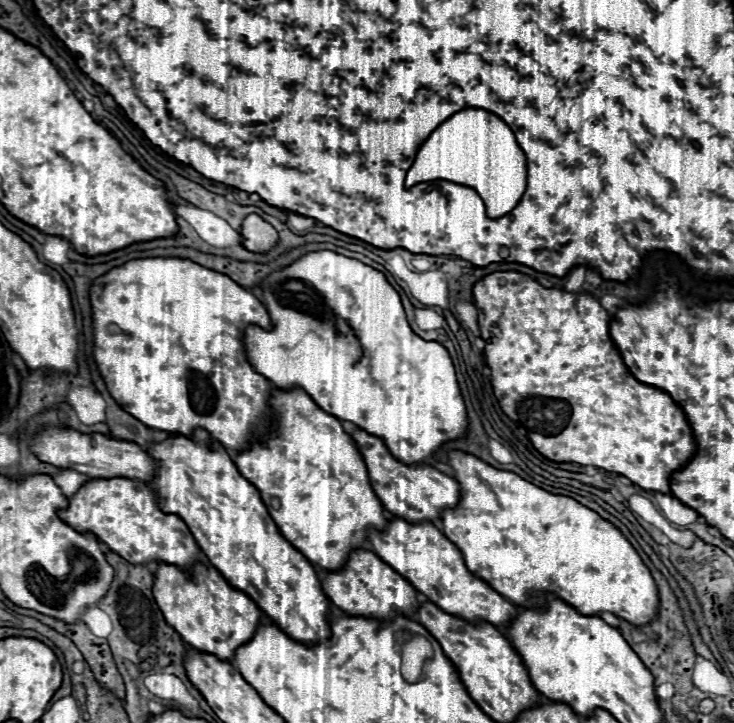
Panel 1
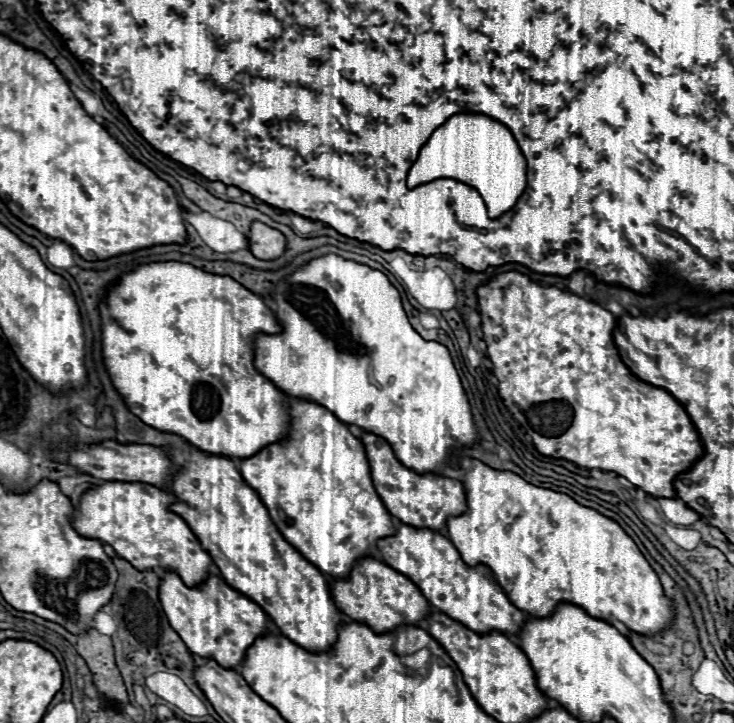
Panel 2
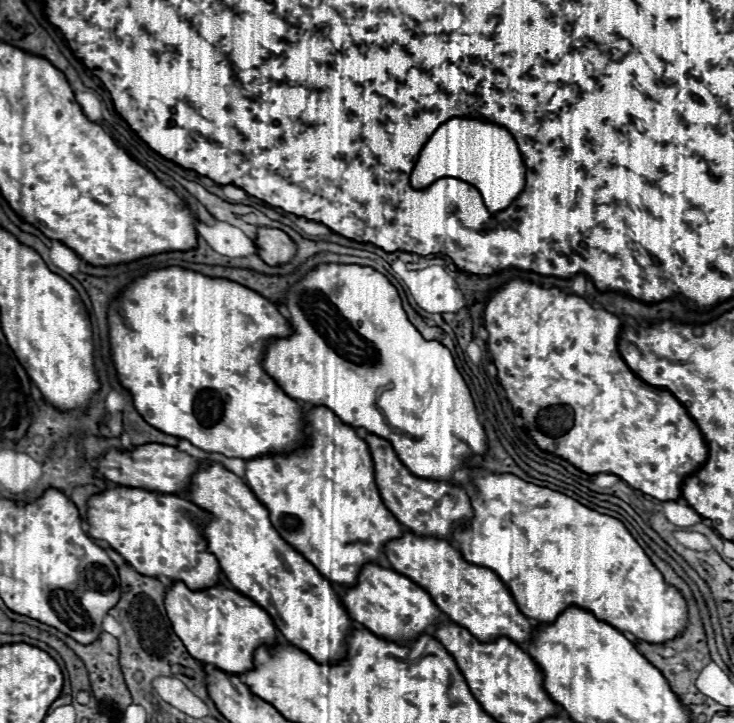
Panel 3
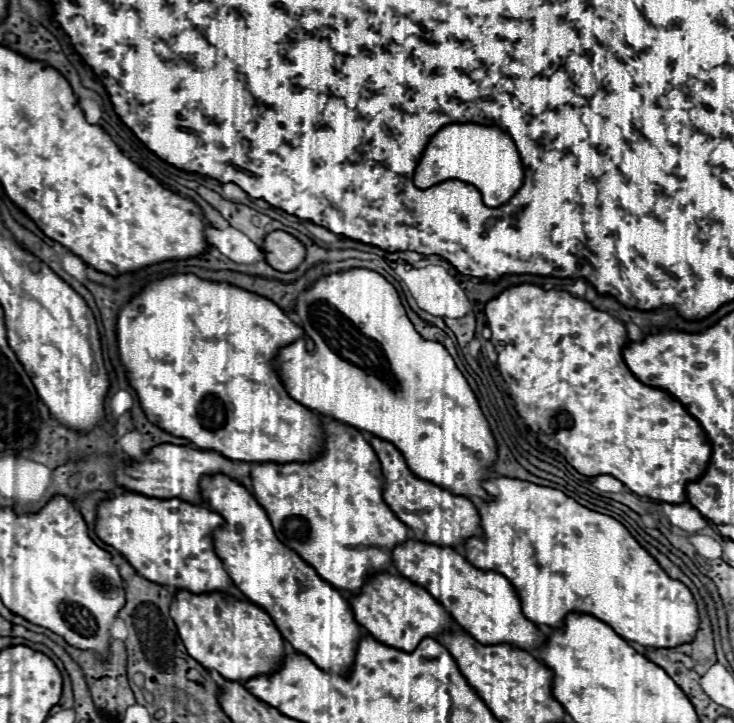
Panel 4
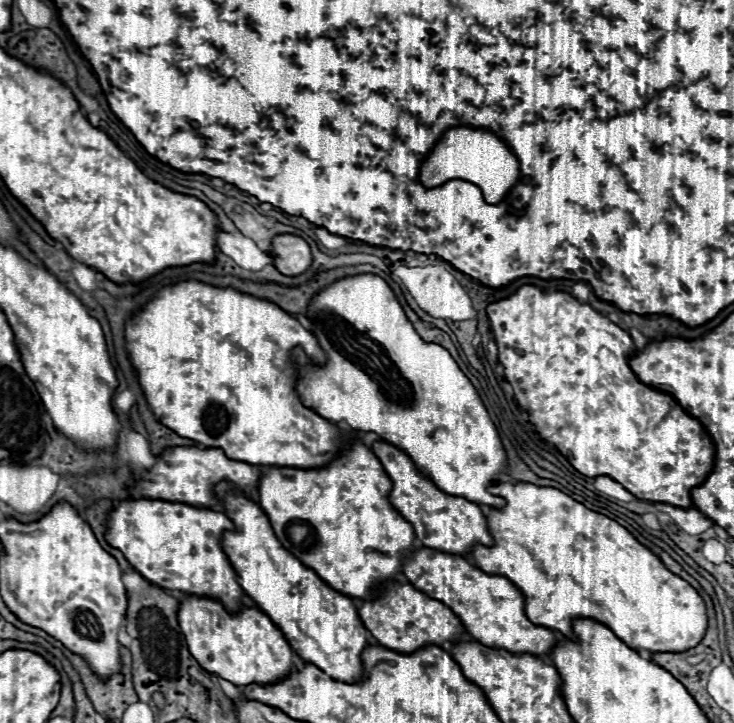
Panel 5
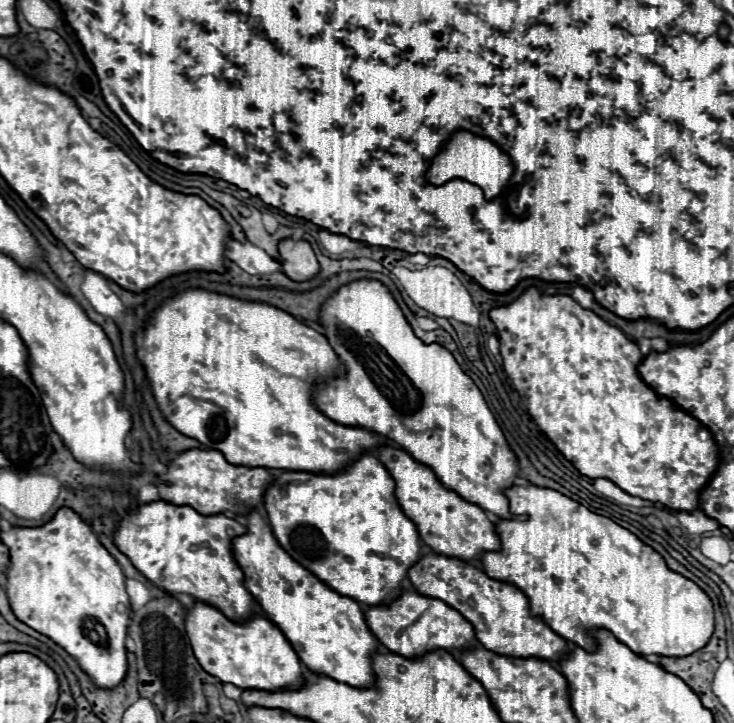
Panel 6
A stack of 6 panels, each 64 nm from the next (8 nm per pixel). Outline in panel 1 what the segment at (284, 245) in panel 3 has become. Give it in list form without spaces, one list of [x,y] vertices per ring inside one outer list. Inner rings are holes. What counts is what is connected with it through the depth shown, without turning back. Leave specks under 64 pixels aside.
[[[256,214],[246,216],[240,234],[242,234],[242,246],[256,254],[270,252],[278,244],[278,232]]]

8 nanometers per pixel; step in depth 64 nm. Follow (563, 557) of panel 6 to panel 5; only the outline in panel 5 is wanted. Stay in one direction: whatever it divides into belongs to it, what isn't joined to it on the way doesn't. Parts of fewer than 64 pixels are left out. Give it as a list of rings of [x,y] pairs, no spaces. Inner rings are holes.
[[[500,482],[496,486],[490,486],[492,494],[498,494],[506,500],[506,506],[502,510],[490,510],[488,512],[488,528],[490,534],[494,536],[494,546],[480,546],[476,544],[472,550],[472,562],[484,570],[486,574],[494,574],[494,576],[506,576],[516,588],[522,590],[524,598],[526,598],[526,616],[540,626],[552,628],[562,632],[566,638],[574,640],[574,630],[572,630],[572,622],[578,618],[588,618],[588,620],[596,620],[604,626],[608,626],[624,644],[628,644],[632,650],[648,650],[648,652],[686,652],[686,648],[694,648],[702,642],[702,636],[708,630],[708,612],[706,612],[706,604],[704,598],[696,592],[696,588],[692,588],[686,580],[682,580],[680,576],[672,574],[662,560],[652,554],[646,546],[642,546],[624,526],[620,526],[618,522],[614,522],[612,518],[592,512],[588,510],[584,504],[572,500],[570,496],[566,496],[564,492],[556,490],[556,488],[544,488],[544,486],[536,486],[536,484],[528,484],[528,482],[518,482],[518,484],[510,484],[510,482]]]

